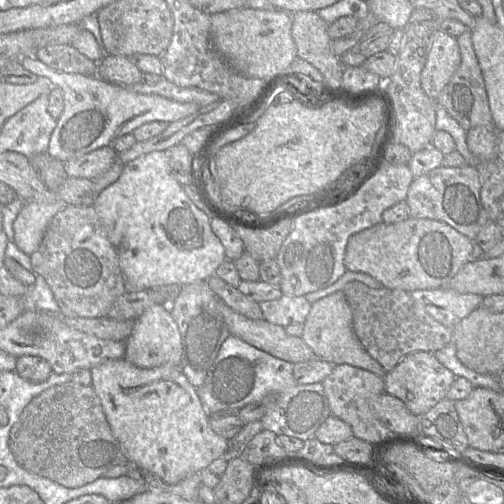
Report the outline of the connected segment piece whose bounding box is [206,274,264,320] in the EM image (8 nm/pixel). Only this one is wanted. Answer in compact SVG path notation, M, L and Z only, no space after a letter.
M213 274L206 280L211 290L235 312L252 320L264 319L260 305Z

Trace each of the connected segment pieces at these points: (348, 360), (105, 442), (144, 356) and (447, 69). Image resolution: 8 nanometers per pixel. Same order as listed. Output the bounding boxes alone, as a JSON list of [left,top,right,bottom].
[[301,290,385,377],[9,381,129,488],[124,304,182,369],[421,29,461,102]]

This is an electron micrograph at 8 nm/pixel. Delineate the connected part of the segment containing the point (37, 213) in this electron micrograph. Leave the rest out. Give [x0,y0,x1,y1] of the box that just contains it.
[13,199,66,256]

